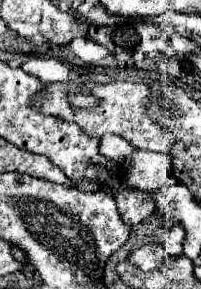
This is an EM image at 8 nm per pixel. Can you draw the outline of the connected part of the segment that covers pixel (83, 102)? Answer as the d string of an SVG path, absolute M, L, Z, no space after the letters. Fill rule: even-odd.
M71 94L69 100L71 100L71 104L77 106L77 108L91 108L91 106L97 104L97 100L95 100L93 96L85 96L85 94Z

